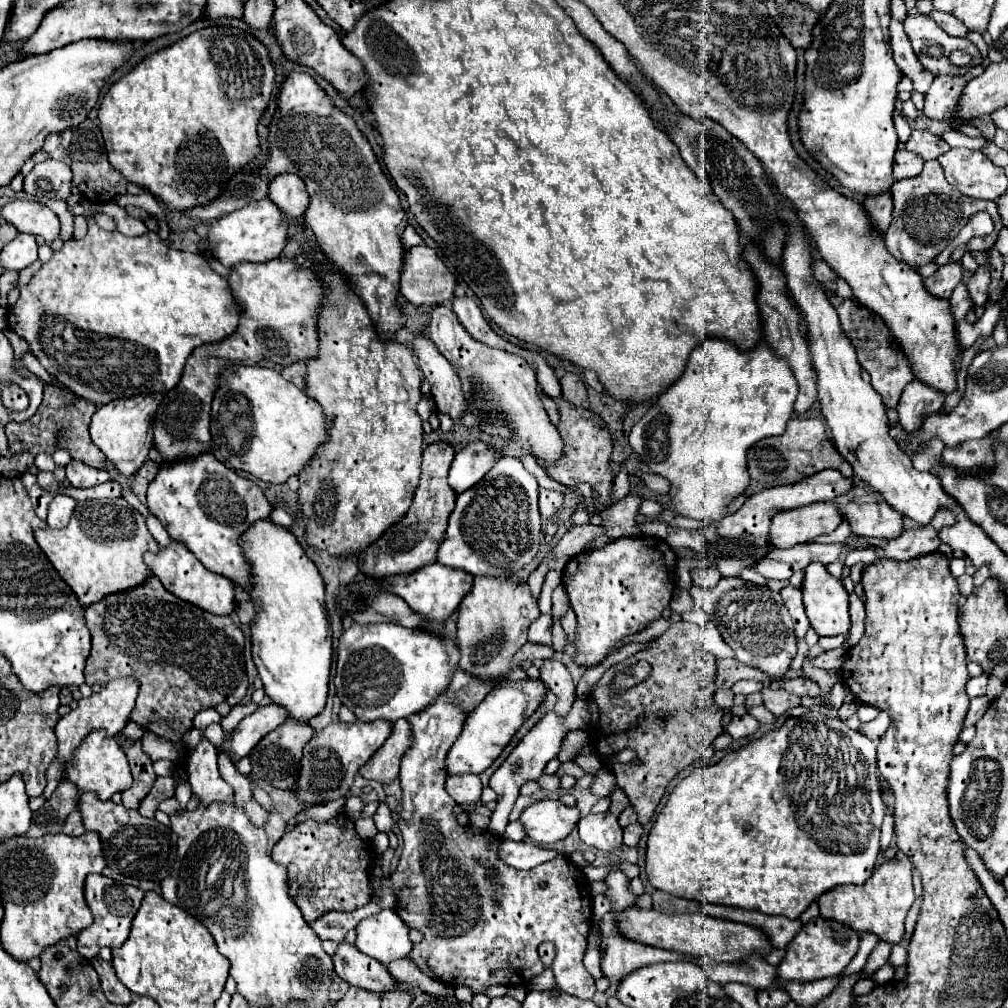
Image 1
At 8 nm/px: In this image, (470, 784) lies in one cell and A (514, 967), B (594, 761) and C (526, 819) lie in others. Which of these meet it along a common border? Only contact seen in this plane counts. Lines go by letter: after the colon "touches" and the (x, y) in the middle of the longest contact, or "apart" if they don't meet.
A: touches (447, 791)
B: apart
C: apart

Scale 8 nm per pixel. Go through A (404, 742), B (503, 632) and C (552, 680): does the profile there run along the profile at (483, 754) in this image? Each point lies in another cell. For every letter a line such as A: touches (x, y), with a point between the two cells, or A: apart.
A: apart
B: touches (516, 680)
C: touches (543, 684)

